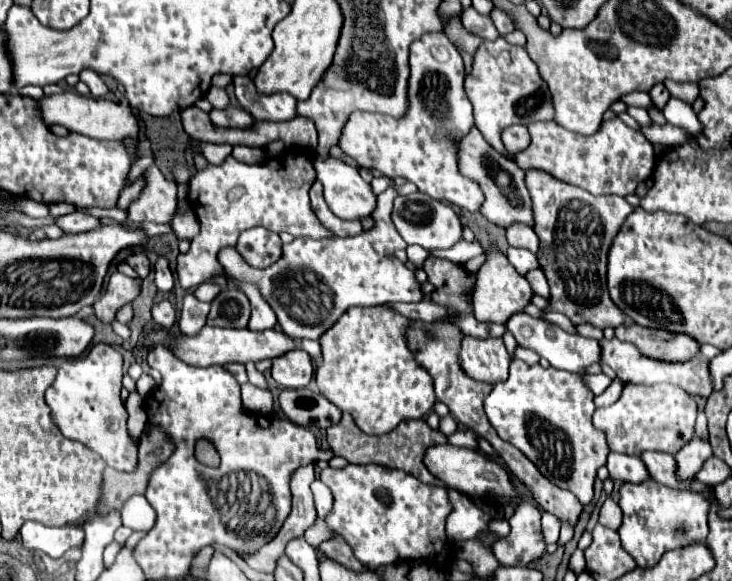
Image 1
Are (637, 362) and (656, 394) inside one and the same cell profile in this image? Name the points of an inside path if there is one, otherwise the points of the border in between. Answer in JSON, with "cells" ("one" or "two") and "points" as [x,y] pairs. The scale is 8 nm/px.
{"cells":"two","points":[[624,384],[651,386],[659,383],[672,383],[682,387],[698,399]]}

